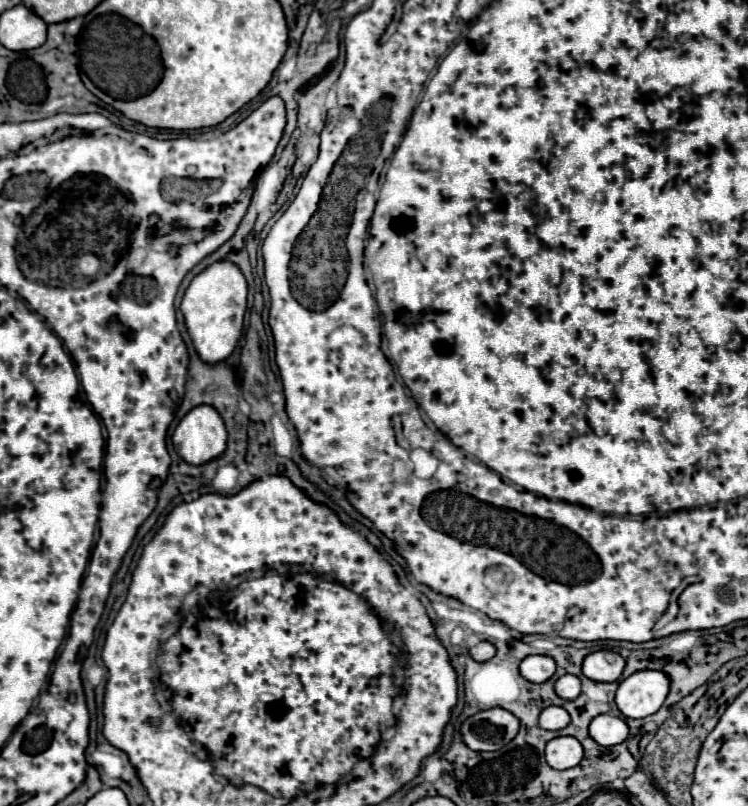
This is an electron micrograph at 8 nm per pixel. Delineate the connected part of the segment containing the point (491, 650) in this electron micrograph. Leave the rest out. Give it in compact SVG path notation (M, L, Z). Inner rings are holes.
M481 641L479 645L471 647L469 653L475 661L489 661L491 657L495 657L495 645L489 643L489 641Z

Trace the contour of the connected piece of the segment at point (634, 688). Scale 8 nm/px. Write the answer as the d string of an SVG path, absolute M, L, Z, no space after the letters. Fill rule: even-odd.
M637 671L619 683L615 703L625 717L649 717L665 701L669 693L669 679L663 671Z

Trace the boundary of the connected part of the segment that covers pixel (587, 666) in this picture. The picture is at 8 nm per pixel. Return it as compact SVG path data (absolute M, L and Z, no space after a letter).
M595 651L583 661L583 675L591 681L617 681L623 673L625 659L615 651Z

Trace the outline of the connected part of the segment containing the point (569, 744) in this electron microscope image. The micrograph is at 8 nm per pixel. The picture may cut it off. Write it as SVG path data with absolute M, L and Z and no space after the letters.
M555 737L547 743L545 757L553 769L571 769L583 759L583 747L575 737Z

